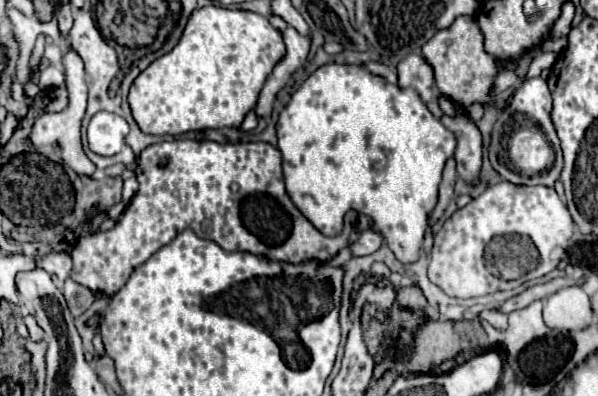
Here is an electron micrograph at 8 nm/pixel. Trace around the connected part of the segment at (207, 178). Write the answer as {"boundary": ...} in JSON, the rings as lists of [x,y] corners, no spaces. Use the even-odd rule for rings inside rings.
{"boundary":[[[173,140],[161,142],[145,148],[141,152],[141,162],[137,168],[139,190],[129,202],[127,210],[117,220],[117,226],[105,232],[91,232],[85,238],[79,238],[77,246],[71,252],[73,270],[71,278],[77,284],[87,286],[93,292],[103,292],[113,296],[127,282],[131,272],[141,266],[151,254],[161,246],[169,244],[179,232],[191,228],[199,238],[217,242],[223,250],[233,252],[251,252],[265,256],[269,260],[283,260],[291,264],[301,264],[307,260],[327,262],[349,242],[349,234],[357,222],[357,212],[351,210],[345,216],[345,228],[339,236],[327,238],[295,208],[291,198],[285,192],[283,172],[281,172],[281,152],[267,142],[241,142],[241,144],[219,144],[219,142],[197,142],[197,140]],[[169,158],[165,168],[159,168],[159,160]]]}

